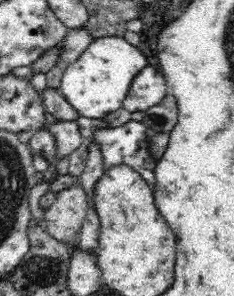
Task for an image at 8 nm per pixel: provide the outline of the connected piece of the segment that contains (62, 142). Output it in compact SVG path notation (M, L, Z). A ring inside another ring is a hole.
M50 120L48 125L44 127L52 134L56 143L56 151L53 160L49 163L48 169L43 172L42 182L50 181L56 173L57 163L62 157L69 155L78 150L83 143L83 137L78 131L78 124L74 121Z

